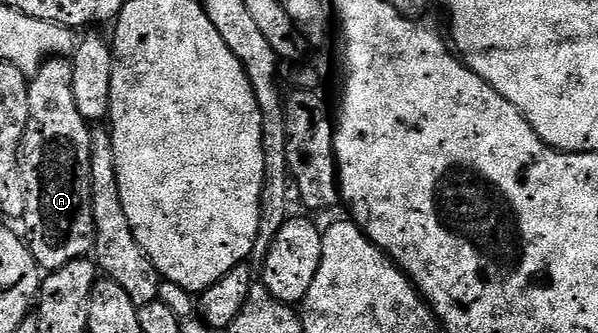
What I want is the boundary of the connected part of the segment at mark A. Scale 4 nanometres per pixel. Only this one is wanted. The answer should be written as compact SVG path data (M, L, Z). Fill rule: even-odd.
M51 58L37 72L33 73L30 80L30 89L28 90L30 117L28 118L28 126L24 130L22 149L18 151L18 166L22 169L22 181L26 191L26 214L24 217L26 232L24 231L24 239L26 245L30 248L30 253L34 255L35 262L43 270L53 270L60 266L68 266L68 262L87 259L94 252L92 182L90 181L90 138L92 128L87 120L82 118L79 111L76 110L75 95L72 94L72 78L73 66L71 61L66 58Z

